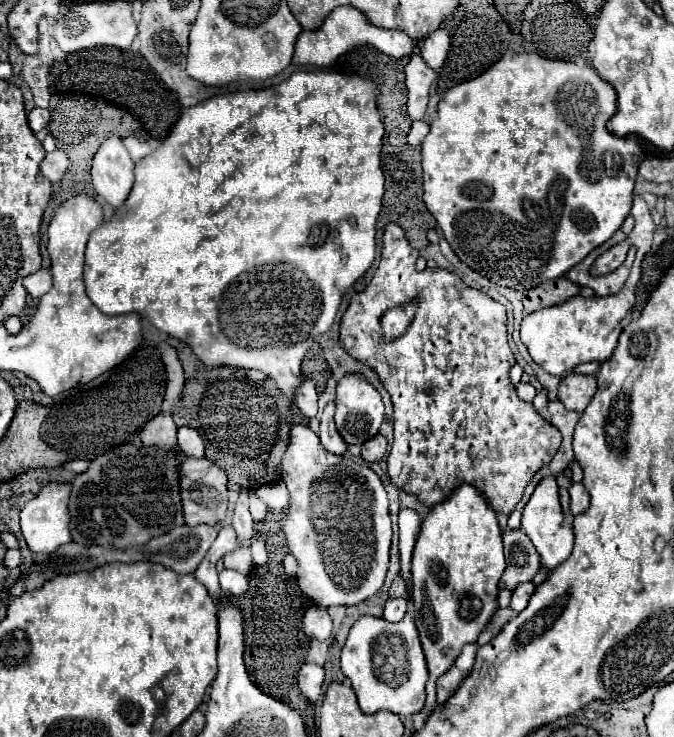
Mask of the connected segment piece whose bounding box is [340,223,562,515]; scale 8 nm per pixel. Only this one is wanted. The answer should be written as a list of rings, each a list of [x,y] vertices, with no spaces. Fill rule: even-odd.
[[[386,225],[382,241],[380,265],[368,287],[350,299],[340,323],[340,341],[352,357],[378,371],[392,397],[394,445],[388,455],[388,475],[398,489],[418,495],[430,507],[446,499],[460,483],[470,483],[498,513],[510,515],[534,473],[556,455],[562,437],[530,403],[518,399],[510,383],[510,367],[516,361],[506,339],[506,309],[486,293],[464,285],[456,273],[440,267],[418,273],[414,263],[420,255],[406,243],[404,231],[398,225]],[[414,297],[420,301],[408,331],[390,343],[382,341],[380,317],[384,311]]]

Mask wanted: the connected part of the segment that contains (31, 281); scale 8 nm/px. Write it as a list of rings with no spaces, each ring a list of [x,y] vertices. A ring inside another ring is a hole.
[[[40,269],[40,271],[32,273],[32,275],[28,275],[28,277],[24,279],[24,287],[28,289],[28,293],[30,293],[32,297],[42,297],[42,295],[44,295],[46,291],[50,291],[50,287],[52,287],[52,275],[50,275],[50,271]]]

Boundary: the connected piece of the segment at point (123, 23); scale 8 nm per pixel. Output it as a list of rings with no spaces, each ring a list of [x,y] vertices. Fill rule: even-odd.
[[[104,1],[104,3],[78,3],[64,9],[56,21],[54,39],[64,53],[78,53],[102,45],[128,49],[136,35],[136,23],[132,19],[132,5],[126,1]]]

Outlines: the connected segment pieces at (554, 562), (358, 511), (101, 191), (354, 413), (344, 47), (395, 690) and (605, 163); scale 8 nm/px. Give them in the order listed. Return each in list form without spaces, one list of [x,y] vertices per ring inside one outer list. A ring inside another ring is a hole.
[[[548,475],[544,477],[530,501],[526,503],[524,511],[522,511],[522,531],[530,537],[530,541],[534,543],[536,551],[540,553],[540,561],[542,561],[542,567],[546,569],[554,569],[558,567],[570,553],[572,553],[572,545],[574,545],[574,533],[570,527],[566,527],[564,523],[564,515],[562,515],[562,509],[560,509],[560,499],[558,499],[558,485],[556,485],[556,477],[554,475]]]
[[[296,423],[290,431],[290,443],[282,459],[282,479],[290,491],[290,507],[284,519],[284,537],[290,555],[298,561],[296,579],[300,589],[322,607],[358,605],[376,595],[384,585],[388,571],[388,549],[392,539],[392,523],[388,513],[388,497],[380,477],[368,467],[358,465],[348,457],[328,453],[310,427]],[[326,471],[334,471],[328,479]]]
[[[120,137],[106,139],[92,161],[92,185],[96,193],[108,201],[112,207],[118,207],[130,193],[134,183],[134,161],[130,159]]]
[[[346,373],[336,387],[336,429],[346,443],[364,443],[372,439],[384,421],[384,403],[376,387],[362,373]]]
[[[338,7],[334,9],[326,21],[322,23],[320,29],[316,31],[302,31],[298,35],[298,41],[296,41],[296,51],[294,51],[294,59],[292,63],[300,63],[300,65],[314,65],[314,67],[328,67],[332,65],[340,55],[360,47],[360,45],[372,45],[374,49],[378,49],[380,53],[384,55],[390,55],[390,57],[406,57],[412,53],[412,47],[414,47],[416,41],[412,41],[408,35],[402,35],[402,31],[390,31],[390,29],[382,29],[382,27],[376,27],[368,21],[368,17],[358,11],[356,7]]]
[[[408,597],[408,613],[398,623],[370,615],[360,617],[352,625],[346,645],[342,647],[340,665],[342,673],[352,681],[352,689],[364,713],[388,709],[400,717],[408,717],[422,711],[426,701],[428,667],[412,617],[412,597]]]
[[[508,51],[486,73],[446,89],[444,97],[438,103],[438,115],[430,123],[430,133],[422,141],[422,179],[424,179],[424,203],[438,221],[444,239],[450,243],[450,247],[460,257],[460,261],[496,285],[528,291],[530,287],[536,287],[548,279],[562,277],[574,265],[578,265],[592,249],[608,241],[614,235],[614,231],[620,229],[622,221],[630,213],[632,189],[634,189],[638,165],[642,163],[640,141],[634,139],[632,135],[626,139],[618,139],[614,133],[610,133],[606,127],[610,115],[614,115],[614,87],[610,87],[606,81],[596,75],[592,67],[586,65],[578,67],[578,64],[572,61],[544,59],[534,53],[518,55],[514,51]]]

